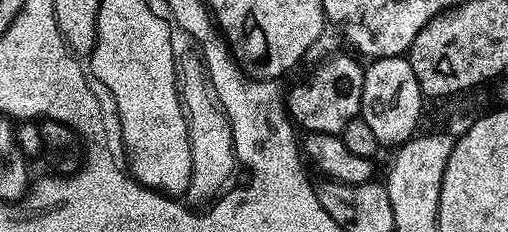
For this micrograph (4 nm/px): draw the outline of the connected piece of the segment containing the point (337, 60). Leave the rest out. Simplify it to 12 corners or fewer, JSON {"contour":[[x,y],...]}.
{"contour":[[328,57],[284,96],[299,129],[341,134],[364,68]]}

